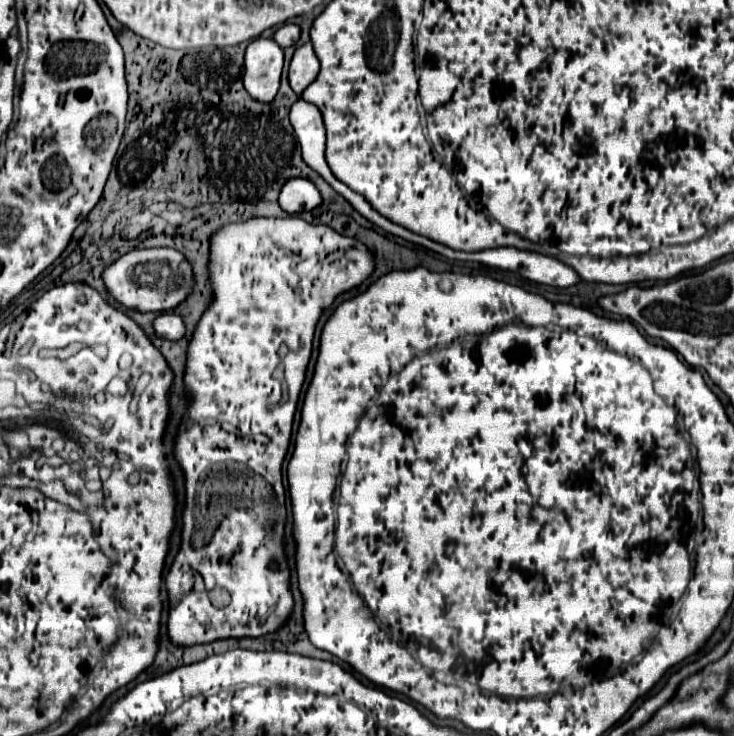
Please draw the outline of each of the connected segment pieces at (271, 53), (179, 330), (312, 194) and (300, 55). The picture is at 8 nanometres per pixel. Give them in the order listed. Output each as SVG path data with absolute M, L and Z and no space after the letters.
M256 38L246 48L244 88L260 102L272 102L284 66L284 50L272 38Z
M160 314L154 320L154 330L158 336L162 336L166 340L182 340L186 334L184 320L178 314Z
M292 178L282 186L280 208L288 214L298 214L302 210L314 210L322 204L318 188L306 178Z
M304 44L294 52L294 58L290 62L290 88L296 92L296 96L300 98L302 92L310 86L310 82L318 76L320 72L320 62L314 54L312 44Z

